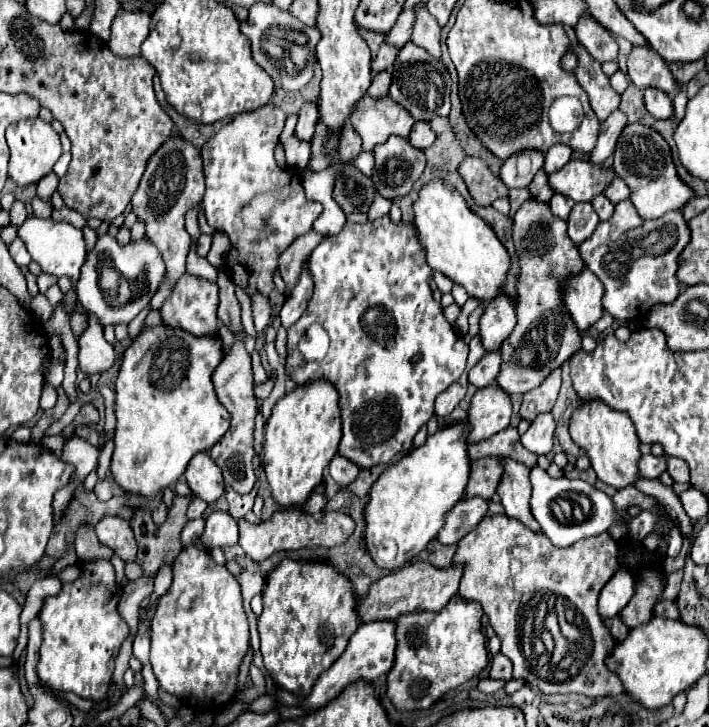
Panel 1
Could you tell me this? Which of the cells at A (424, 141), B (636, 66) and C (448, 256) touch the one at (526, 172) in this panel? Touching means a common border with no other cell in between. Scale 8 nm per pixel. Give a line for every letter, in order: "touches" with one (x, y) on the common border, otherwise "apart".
A: apart
B: apart
C: apart

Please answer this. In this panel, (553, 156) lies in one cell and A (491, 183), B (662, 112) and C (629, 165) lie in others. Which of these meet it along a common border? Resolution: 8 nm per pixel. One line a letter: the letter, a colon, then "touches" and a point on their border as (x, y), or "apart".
A: apart
B: apart
C: apart

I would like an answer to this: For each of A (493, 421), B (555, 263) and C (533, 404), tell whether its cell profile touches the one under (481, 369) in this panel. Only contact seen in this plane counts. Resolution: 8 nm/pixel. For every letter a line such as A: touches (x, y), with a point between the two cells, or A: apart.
A: touches (487, 385)
B: touches (500, 365)
C: apart

